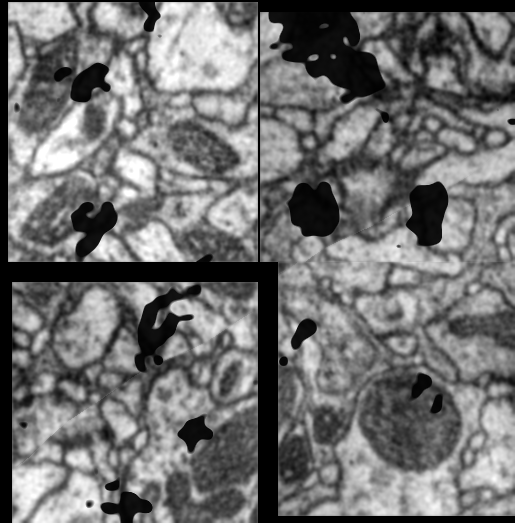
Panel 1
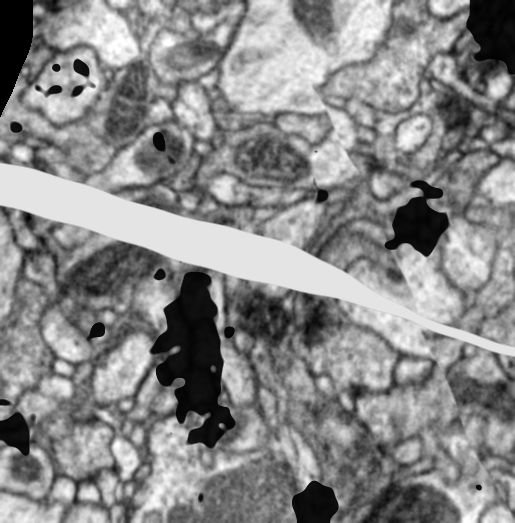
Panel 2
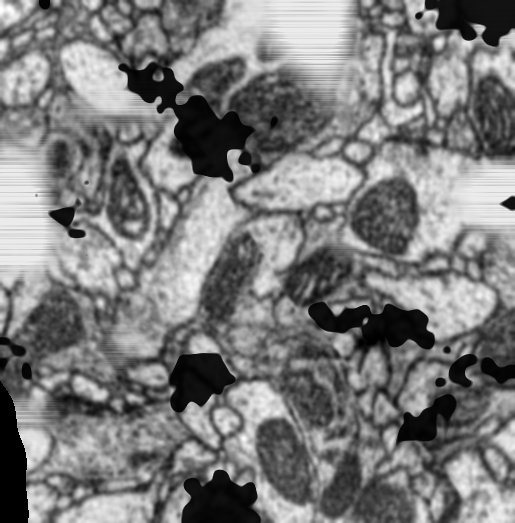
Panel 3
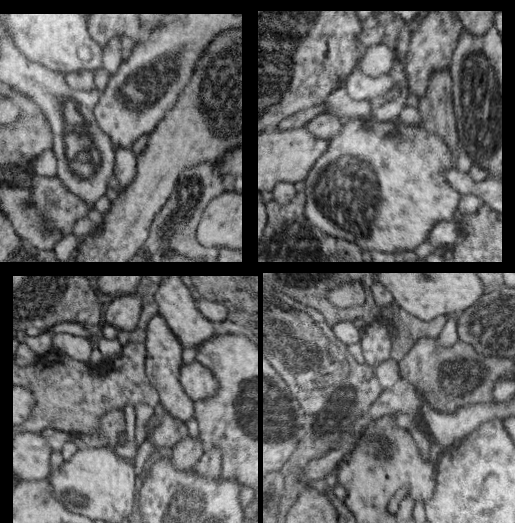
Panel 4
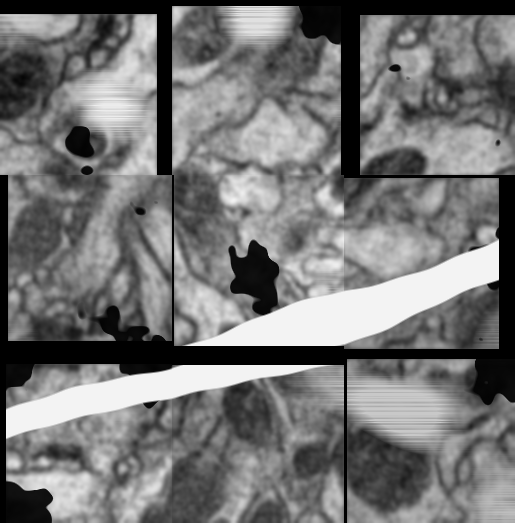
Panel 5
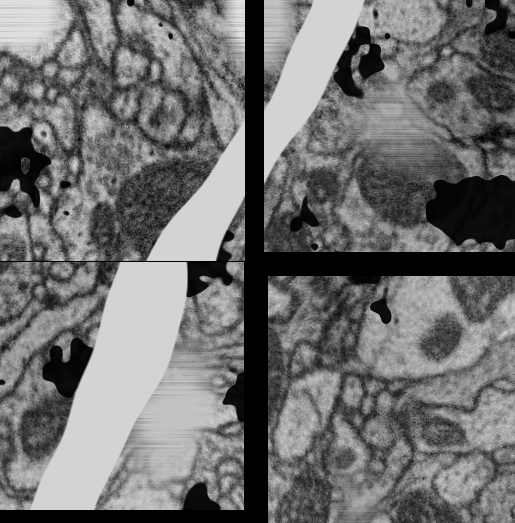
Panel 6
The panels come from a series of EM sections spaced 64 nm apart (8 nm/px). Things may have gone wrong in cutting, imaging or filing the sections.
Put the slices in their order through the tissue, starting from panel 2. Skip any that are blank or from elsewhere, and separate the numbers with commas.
2, 1, 6, 5, 3, 4

